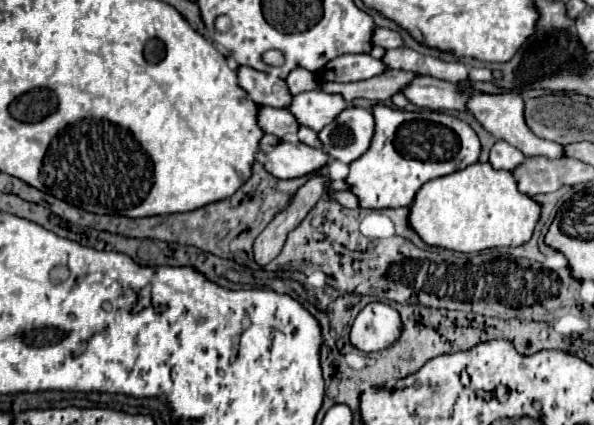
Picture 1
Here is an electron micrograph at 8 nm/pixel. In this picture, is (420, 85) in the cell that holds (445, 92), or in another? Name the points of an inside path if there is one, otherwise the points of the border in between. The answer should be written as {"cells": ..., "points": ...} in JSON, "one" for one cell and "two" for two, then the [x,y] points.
{"cells":"one","points":[[434,82]]}

